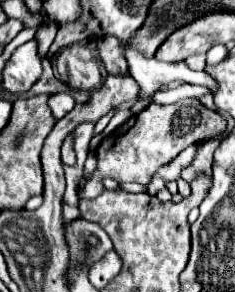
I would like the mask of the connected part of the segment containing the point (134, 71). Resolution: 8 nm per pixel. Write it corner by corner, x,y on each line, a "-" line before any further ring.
131,49
125,55
129,61
129,75
141,87
139,99
131,107
133,115
143,111
147,105
151,105
155,93
177,79
193,85
207,85
209,89
217,89
217,83
205,71
191,71
187,65
171,65
171,63
161,63
157,59
145,59
141,53
135,53

